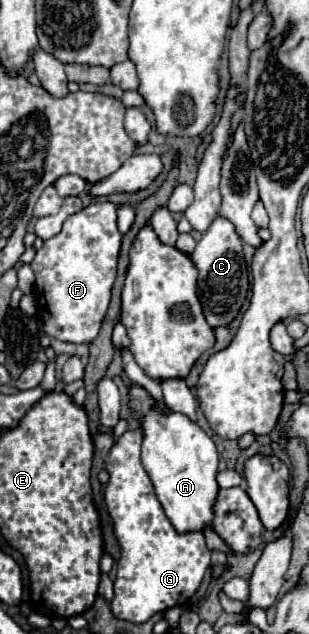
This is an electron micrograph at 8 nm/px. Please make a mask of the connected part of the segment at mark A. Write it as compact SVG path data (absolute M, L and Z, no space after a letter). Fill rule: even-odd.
M132 382L128 386L128 404L130 404L130 410L132 410L134 418L140 424L140 430L142 430L142 464L144 464L144 468L146 468L146 472L156 488L156 496L162 502L172 526L180 532L200 530L204 526L212 526L214 500L218 494L218 484L216 484L218 452L216 452L212 438L196 422L192 422L188 416L184 416L180 412L172 412L172 410L162 412L156 406L156 400L150 396L150 392L136 382Z

